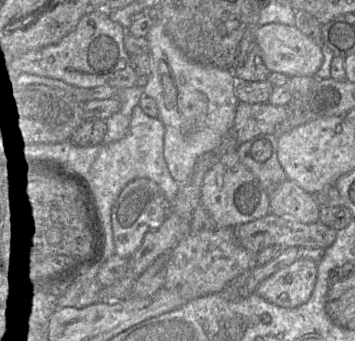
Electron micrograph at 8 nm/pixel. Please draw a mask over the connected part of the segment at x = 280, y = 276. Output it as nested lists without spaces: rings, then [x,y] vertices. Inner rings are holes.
[[[300,258],[263,280],[256,293],[280,307],[294,308],[310,298],[317,273],[316,261],[311,258]]]

